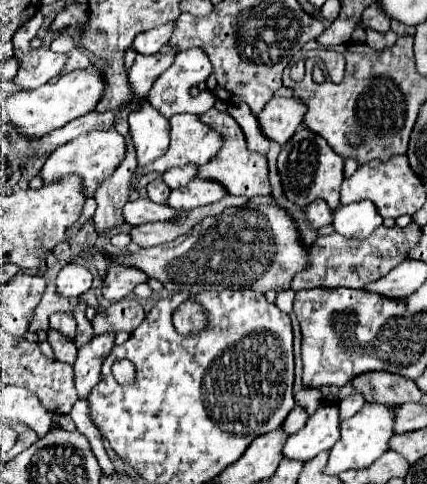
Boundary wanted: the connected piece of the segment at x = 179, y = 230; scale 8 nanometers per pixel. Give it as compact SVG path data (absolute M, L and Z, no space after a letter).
M228 194L220 202L188 210L185 216L176 221L147 223L133 227L130 236L132 241L139 244L142 248L164 244L187 234L195 224L206 217L216 216L216 214L220 214L220 212L229 207L248 205L252 200L244 196Z

